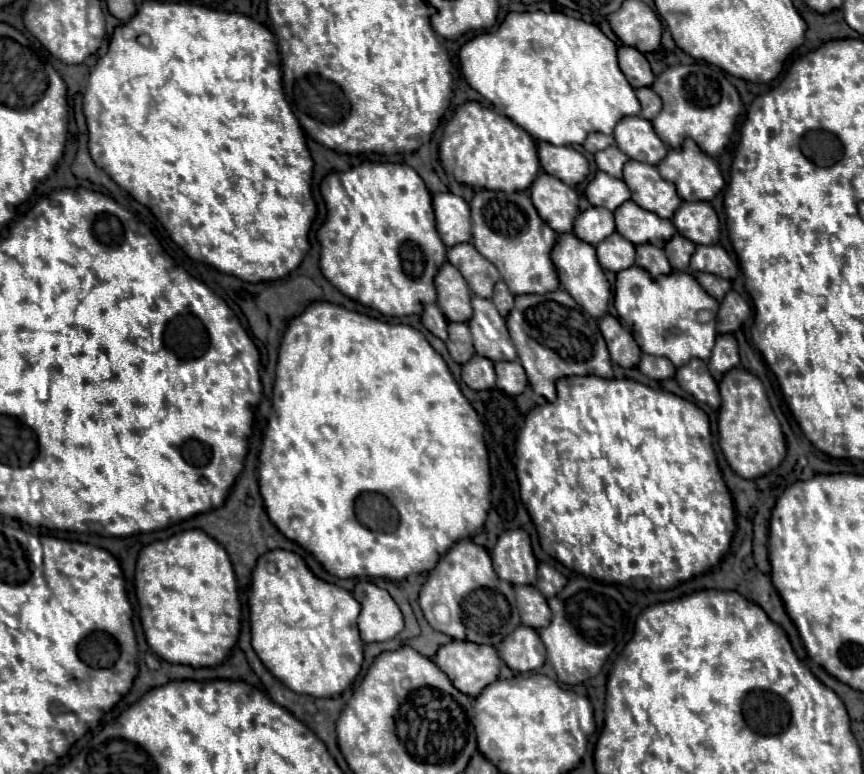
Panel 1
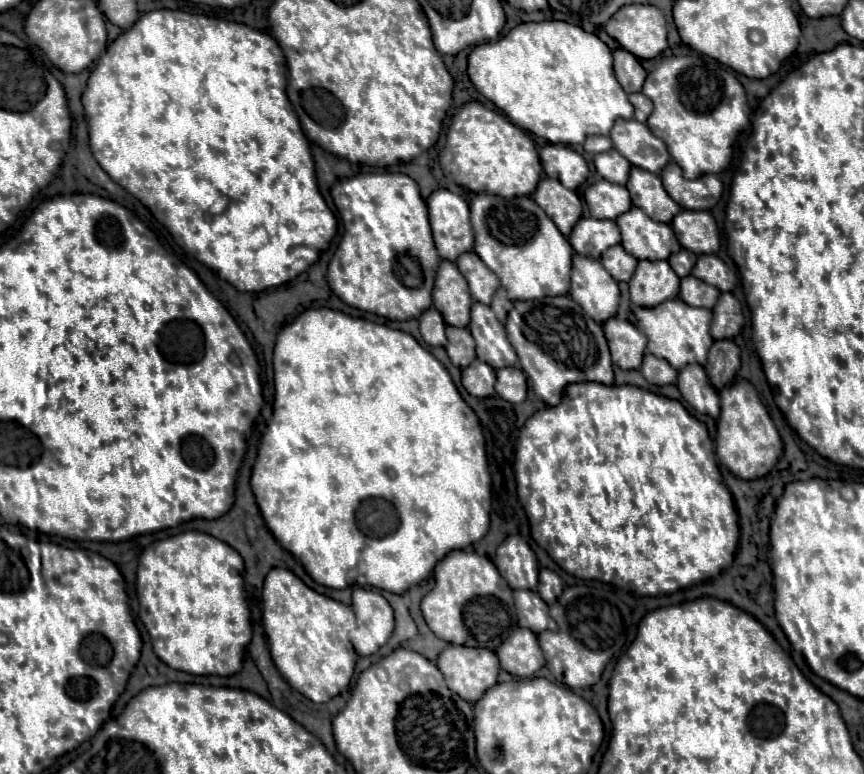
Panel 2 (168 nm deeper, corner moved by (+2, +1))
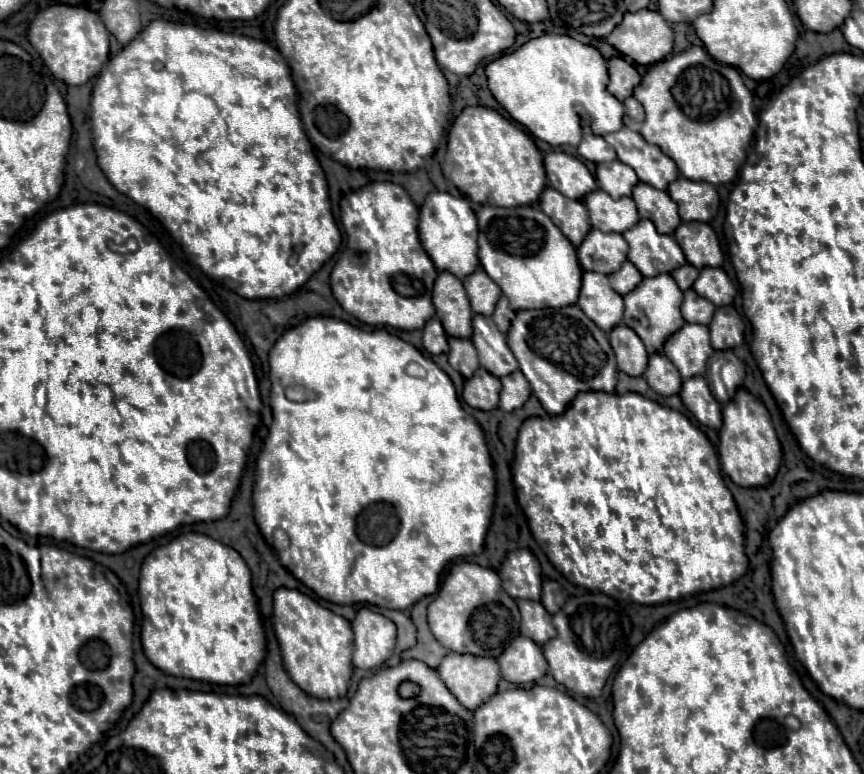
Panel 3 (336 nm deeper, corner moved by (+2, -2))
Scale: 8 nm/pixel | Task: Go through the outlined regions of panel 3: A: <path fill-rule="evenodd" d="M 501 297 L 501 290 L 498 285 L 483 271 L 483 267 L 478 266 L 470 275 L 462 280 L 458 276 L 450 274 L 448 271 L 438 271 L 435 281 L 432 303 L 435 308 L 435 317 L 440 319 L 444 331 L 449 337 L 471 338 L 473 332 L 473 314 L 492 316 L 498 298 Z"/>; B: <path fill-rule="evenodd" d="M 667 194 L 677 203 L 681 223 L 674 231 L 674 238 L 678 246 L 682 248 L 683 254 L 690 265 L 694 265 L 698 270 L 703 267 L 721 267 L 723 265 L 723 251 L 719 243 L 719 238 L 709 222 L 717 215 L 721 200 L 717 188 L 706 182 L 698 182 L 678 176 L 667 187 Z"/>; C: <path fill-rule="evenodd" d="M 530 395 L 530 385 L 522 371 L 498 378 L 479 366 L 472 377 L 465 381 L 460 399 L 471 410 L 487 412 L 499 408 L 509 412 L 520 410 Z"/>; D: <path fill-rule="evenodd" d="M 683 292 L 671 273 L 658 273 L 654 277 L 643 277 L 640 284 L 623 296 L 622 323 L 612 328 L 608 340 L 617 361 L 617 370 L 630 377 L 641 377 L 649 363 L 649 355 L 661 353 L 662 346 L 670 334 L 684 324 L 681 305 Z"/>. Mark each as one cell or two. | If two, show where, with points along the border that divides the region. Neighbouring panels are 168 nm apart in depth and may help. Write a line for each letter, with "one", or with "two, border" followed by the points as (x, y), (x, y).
A: two, border (461, 280), (467, 297), (473, 313)
B: two, border (681, 222), (685, 220), (708, 223)
C: two, border (500, 378), (501, 386), (497, 407)
D: two, border (622, 323), (625, 323), (635, 332), (649, 354)

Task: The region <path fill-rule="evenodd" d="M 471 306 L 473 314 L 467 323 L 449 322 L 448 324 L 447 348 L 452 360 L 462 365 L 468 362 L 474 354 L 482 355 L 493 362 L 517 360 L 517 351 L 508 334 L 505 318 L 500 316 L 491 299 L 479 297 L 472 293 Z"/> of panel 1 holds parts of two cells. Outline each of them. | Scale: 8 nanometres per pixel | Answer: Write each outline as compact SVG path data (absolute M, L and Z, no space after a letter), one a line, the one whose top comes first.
M472 293L471 306L473 314L467 325L475 354L493 362L517 360L517 351L508 334L505 318L500 316L491 299Z
M449 322L447 348L452 360L462 365L475 354L472 334L467 323Z

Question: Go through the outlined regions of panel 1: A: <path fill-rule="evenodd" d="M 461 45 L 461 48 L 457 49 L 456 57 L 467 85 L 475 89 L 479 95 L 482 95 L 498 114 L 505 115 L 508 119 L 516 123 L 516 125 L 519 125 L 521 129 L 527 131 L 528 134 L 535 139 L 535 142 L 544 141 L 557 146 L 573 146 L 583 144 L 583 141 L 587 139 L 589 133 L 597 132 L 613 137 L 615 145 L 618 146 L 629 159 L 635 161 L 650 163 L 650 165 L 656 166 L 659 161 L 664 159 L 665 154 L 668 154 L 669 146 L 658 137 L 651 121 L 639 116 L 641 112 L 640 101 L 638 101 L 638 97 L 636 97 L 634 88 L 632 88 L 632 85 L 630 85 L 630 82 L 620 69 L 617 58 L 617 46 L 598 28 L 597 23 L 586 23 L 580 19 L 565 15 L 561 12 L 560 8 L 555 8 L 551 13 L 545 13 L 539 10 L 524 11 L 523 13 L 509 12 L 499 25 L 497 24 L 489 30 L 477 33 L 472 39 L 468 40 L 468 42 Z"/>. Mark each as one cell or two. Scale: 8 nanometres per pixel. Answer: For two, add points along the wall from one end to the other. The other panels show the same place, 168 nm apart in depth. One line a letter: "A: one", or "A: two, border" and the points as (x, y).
A: two, border (638, 116), (624, 116), (615, 125), (612, 136)

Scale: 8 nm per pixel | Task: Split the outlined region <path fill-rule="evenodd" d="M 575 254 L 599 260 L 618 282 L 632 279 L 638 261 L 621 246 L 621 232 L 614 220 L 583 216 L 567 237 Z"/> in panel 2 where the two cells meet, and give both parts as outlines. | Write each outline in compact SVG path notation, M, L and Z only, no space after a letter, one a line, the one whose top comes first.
M583 216L567 239L575 254L600 261L606 251L621 244L621 232L614 220Z
M617 244L617 247L610 248L600 259L603 268L608 271L610 276L614 277L614 280L626 283L632 279L638 261L634 259L634 256L628 254L621 244Z

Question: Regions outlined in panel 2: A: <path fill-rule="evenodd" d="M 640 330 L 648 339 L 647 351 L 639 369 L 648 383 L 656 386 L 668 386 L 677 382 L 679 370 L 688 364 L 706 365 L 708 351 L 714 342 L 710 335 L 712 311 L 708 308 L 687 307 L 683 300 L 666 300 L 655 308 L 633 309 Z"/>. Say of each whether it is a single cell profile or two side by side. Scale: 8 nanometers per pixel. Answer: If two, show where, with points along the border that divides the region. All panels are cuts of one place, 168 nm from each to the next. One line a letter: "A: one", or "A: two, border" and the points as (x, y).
A: two, border (646, 352), (662, 357), (678, 370)

